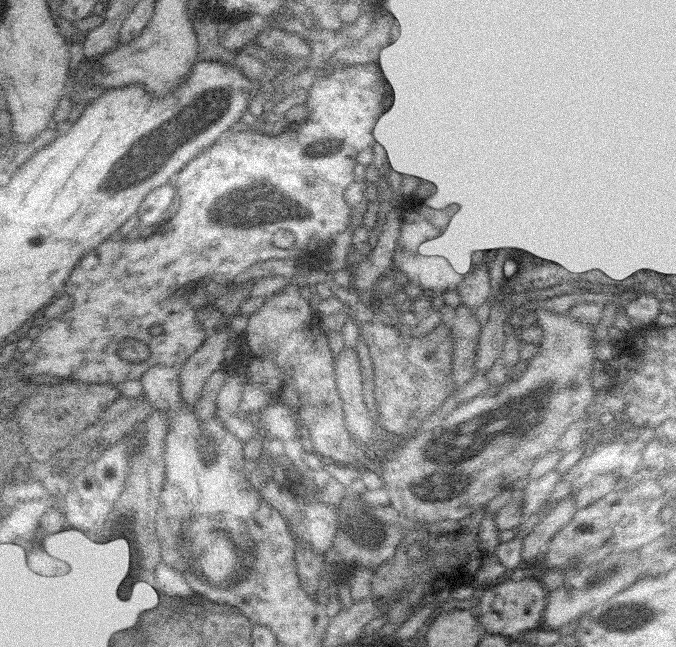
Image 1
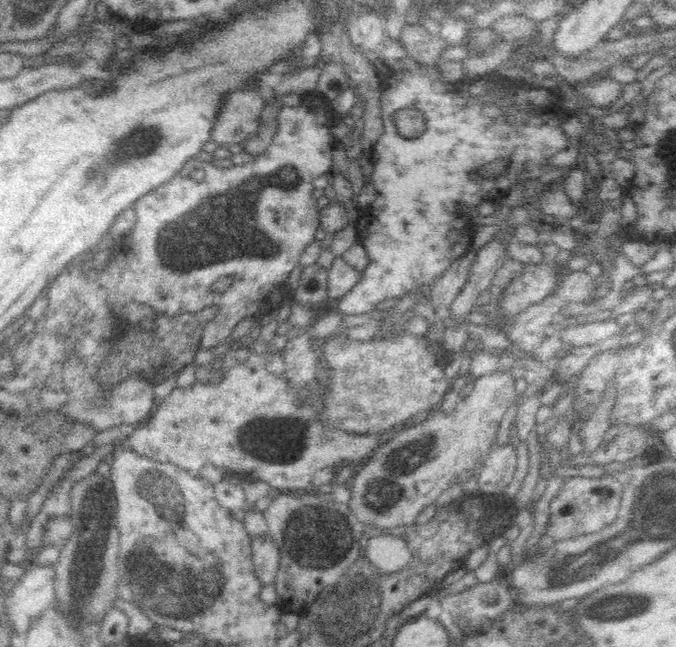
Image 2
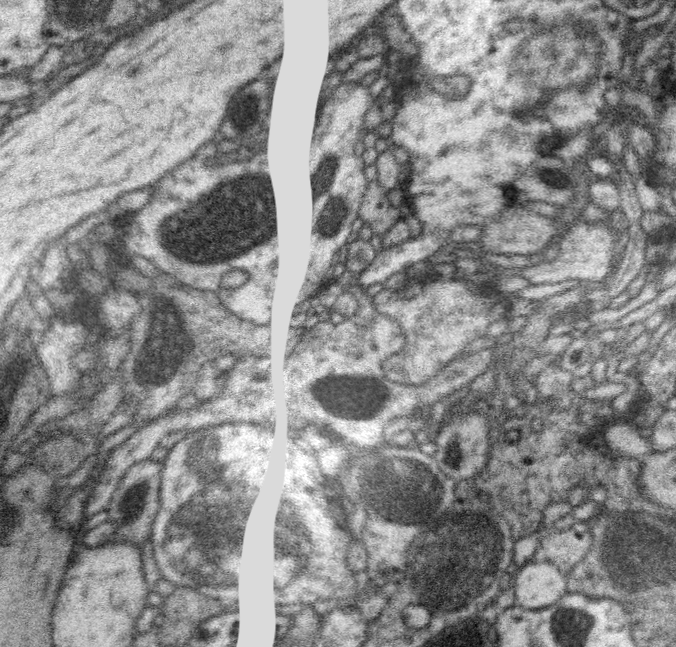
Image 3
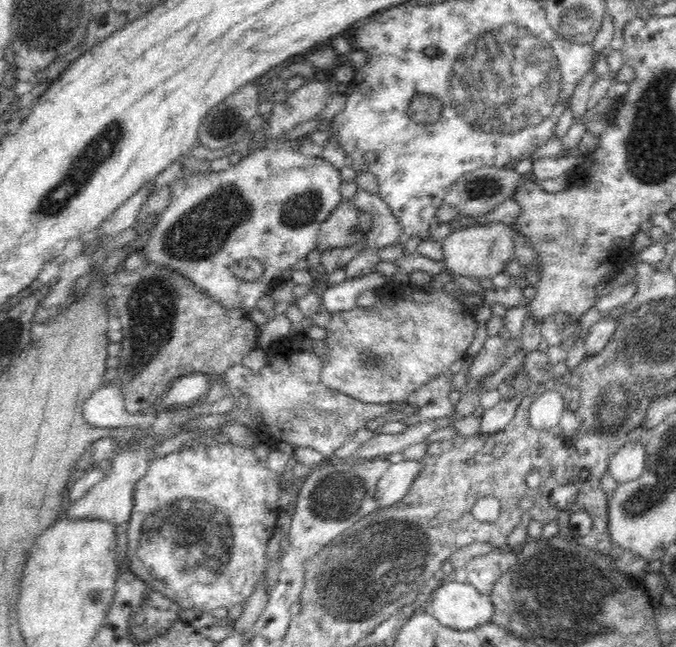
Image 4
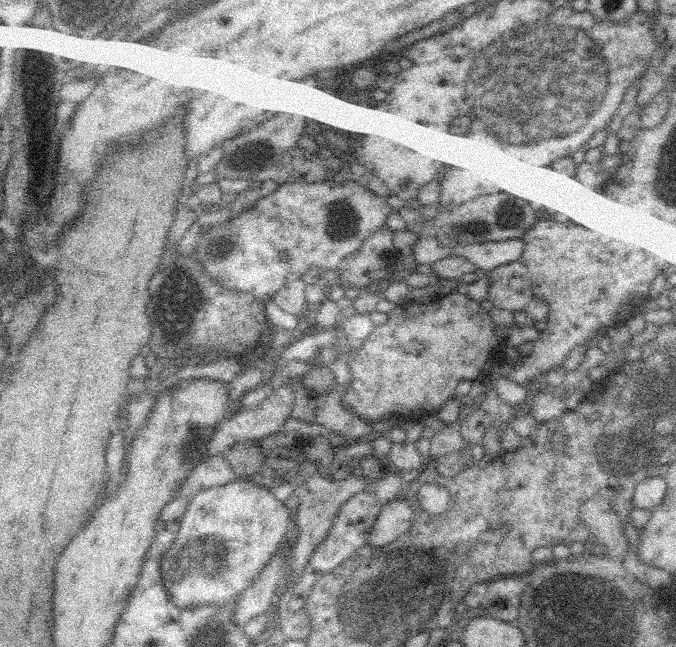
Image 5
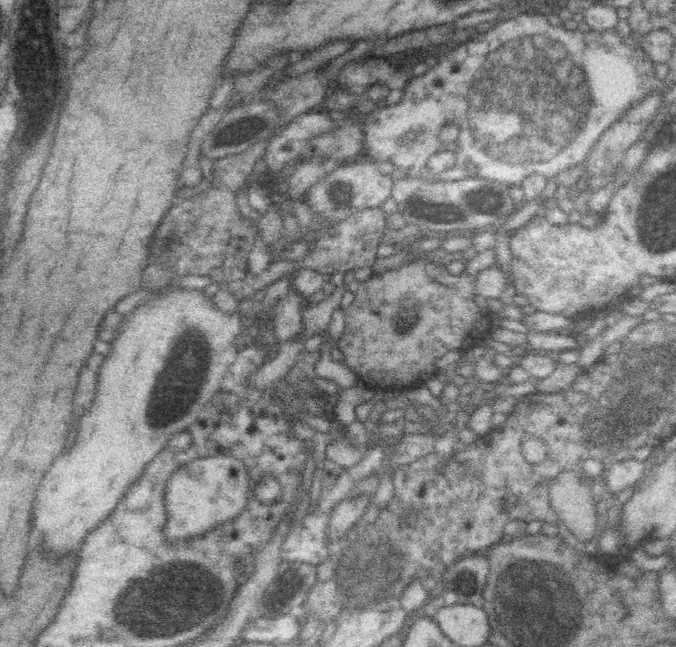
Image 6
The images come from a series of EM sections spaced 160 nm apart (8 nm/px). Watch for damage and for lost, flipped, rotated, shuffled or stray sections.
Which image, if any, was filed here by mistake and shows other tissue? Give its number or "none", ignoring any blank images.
none

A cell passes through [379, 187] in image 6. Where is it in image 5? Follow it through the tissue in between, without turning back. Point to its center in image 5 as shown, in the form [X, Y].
[318, 225]

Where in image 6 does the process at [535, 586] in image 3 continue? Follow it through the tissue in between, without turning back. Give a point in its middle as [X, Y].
[468, 626]

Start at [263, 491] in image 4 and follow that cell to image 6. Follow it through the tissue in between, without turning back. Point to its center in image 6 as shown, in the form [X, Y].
[214, 490]

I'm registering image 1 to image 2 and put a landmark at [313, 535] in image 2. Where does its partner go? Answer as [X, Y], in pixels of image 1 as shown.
[360, 520]

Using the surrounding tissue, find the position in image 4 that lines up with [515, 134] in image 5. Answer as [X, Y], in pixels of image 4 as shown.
[487, 127]

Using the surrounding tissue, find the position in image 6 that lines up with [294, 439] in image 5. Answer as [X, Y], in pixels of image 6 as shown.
[271, 408]

